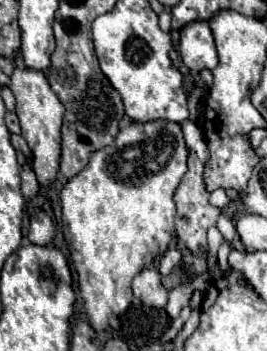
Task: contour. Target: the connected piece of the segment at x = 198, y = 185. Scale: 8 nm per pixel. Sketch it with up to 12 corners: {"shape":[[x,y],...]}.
{"shape":[[188,153],[176,201],[176,235],[208,253],[206,231],[220,217],[210,203],[204,163]]}

